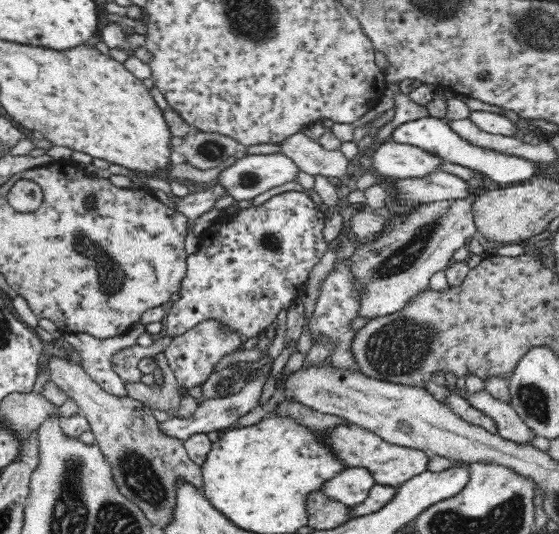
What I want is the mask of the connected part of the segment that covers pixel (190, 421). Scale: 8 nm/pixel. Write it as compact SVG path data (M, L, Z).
M285 308L285 310L281 310L281 312L277 314L277 336L274 340L273 347L269 350L269 362L265 362L262 365L261 370L255 377L249 380L249 382L242 388L241 392L222 399L204 399L204 401L196 408L194 416L186 419L171 416L170 419L157 424L159 430L169 437L178 438L184 441L195 433L213 432L213 430L217 431L221 430L221 428L229 429L233 424L235 424L235 422L237 422L237 418L239 418L239 416L243 416L243 414L247 414L249 410L255 408L259 403L259 398L261 398L261 390L263 390L263 384L265 384L269 377L273 362L281 355L285 346L284 331L286 328L286 310L287 309Z

